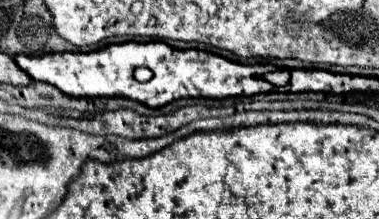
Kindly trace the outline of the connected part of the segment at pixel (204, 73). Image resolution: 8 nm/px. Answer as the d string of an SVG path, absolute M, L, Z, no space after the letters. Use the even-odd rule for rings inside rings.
M162 41L152 43L120 43L108 45L92 53L66 53L66 55L44 55L44 57L24 57L18 55L16 63L36 81L44 81L60 89L70 97L126 97L140 101L148 107L164 107L170 101L182 97L204 97L204 99L224 99L224 97L250 97L268 91L282 91L274 83L266 81L266 75L276 71L274 65L242 65L228 61L220 55L198 49L172 49ZM148 67L154 77L146 83L134 79L134 69Z

